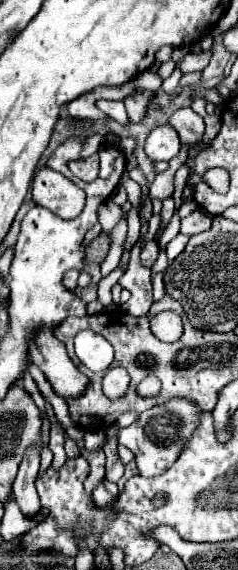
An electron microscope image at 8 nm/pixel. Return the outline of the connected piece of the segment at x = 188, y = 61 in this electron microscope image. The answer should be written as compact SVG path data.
M211 49L211 51L201 51L201 53L187 53L187 55L177 63L177 67L181 69L181 73L203 71L203 69L209 65L211 55L213 55L213 49Z

